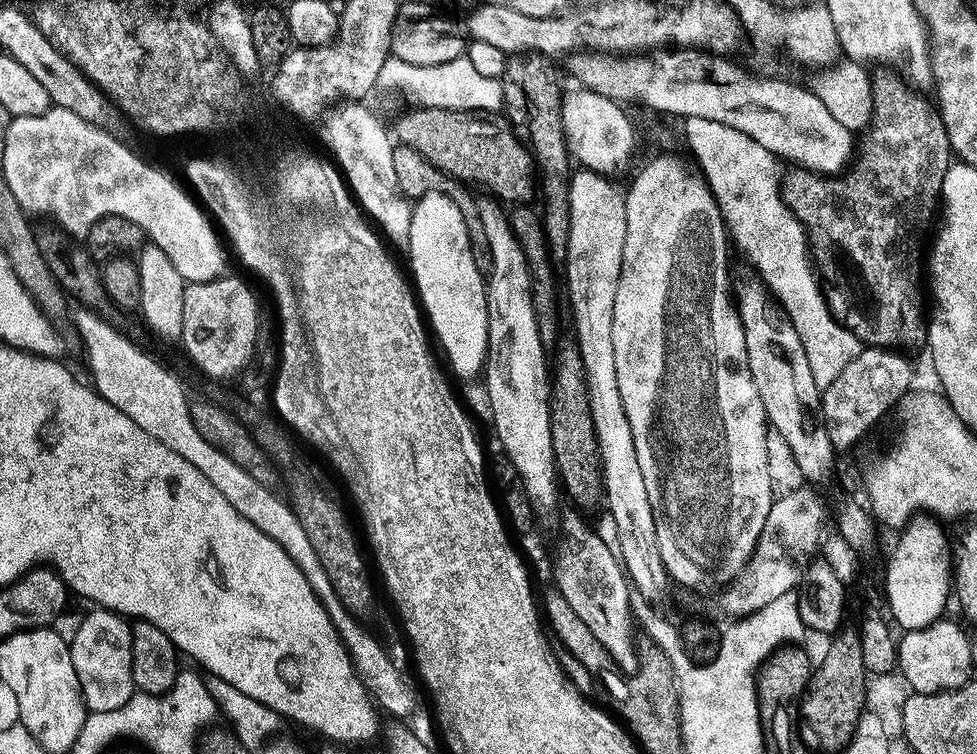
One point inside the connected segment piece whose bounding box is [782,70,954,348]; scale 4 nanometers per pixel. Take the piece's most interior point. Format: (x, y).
(864, 228)

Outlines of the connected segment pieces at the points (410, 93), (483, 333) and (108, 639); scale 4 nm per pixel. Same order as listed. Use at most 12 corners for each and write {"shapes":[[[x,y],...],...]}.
{"shapes":[[[389,58],[380,92],[416,108],[496,114],[501,81],[467,58],[429,68]],[[440,193],[412,209],[406,251],[451,375],[488,360],[488,285],[467,218]],[[92,610],[70,647],[89,713],[136,695],[133,625]]]}

